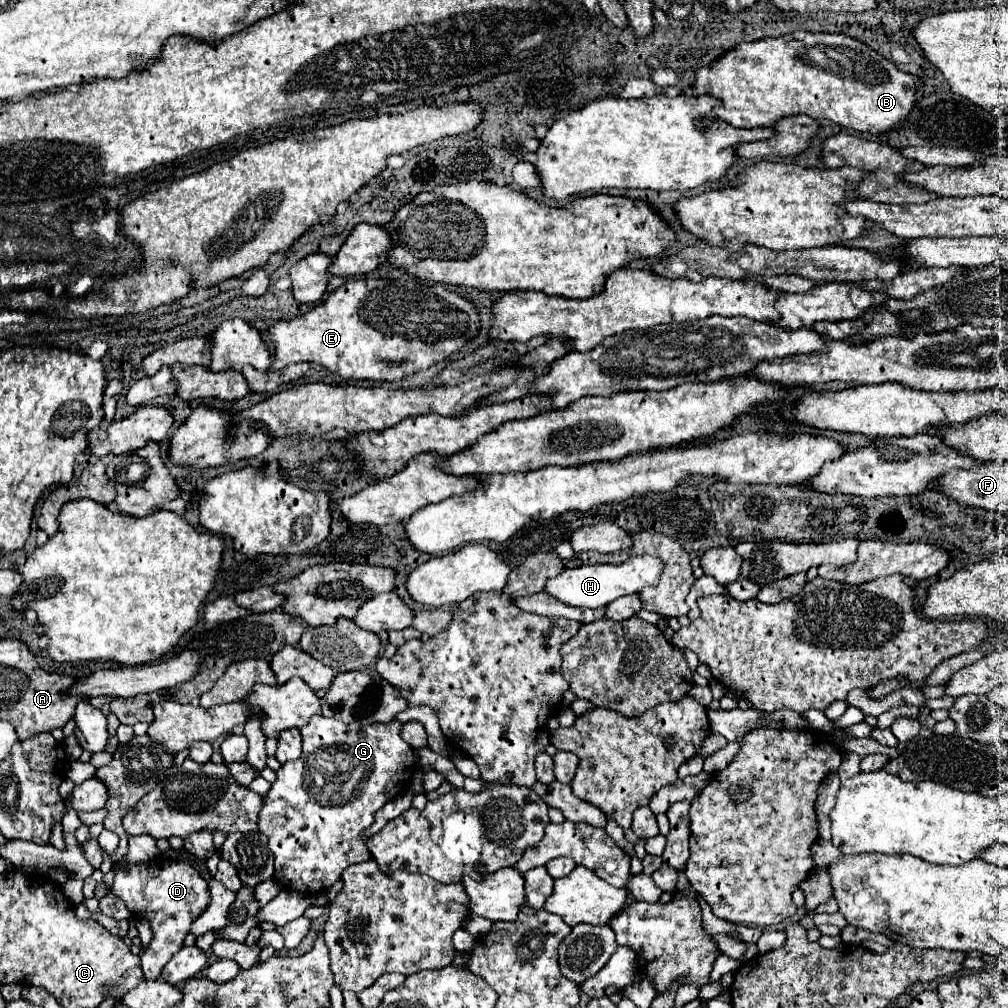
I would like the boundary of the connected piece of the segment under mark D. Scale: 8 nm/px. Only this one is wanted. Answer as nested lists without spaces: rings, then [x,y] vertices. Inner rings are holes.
[[[152,859],[140,865],[126,865],[116,871],[114,885],[110,889],[116,897],[120,897],[128,911],[140,919],[146,919],[152,927],[152,943],[140,955],[144,979],[158,979],[168,959],[180,951],[186,935],[190,933],[190,925],[206,911],[210,903],[208,881],[188,863],[170,861],[170,859]]]

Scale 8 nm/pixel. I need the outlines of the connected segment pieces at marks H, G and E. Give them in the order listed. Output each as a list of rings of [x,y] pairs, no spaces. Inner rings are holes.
[[[652,555],[630,557],[618,565],[580,565],[576,569],[562,571],[556,579],[548,581],[546,593],[574,607],[602,607],[612,603],[618,597],[640,593],[644,587],[656,587],[660,583],[662,571],[664,571],[662,559]]]
[[[322,715],[312,717],[310,723],[302,727],[302,755],[298,761],[288,761],[276,771],[276,781],[264,797],[260,811],[260,833],[268,837],[268,847],[274,853],[274,879],[282,889],[316,897],[324,893],[324,889],[330,889],[346,867],[372,859],[362,833],[372,827],[376,811],[406,787],[402,777],[410,775],[416,763],[416,755],[410,755],[410,745],[402,739],[400,731],[400,721],[348,727],[338,719],[326,719]]]
[[[416,277],[348,279],[324,303],[262,333],[276,345],[270,369],[290,363],[316,363],[344,379],[398,381],[440,361],[454,359],[480,333],[480,313],[456,291]]]

